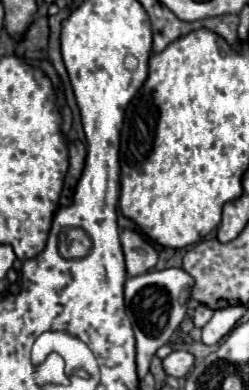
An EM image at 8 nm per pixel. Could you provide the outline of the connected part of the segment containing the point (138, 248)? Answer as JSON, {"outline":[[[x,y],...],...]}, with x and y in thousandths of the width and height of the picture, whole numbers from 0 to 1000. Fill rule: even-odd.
{"outline":[[[498,590],[482,600],[482,626],[498,641],[498,662],[506,662],[506,697],[514,708],[554,708],[578,703],[594,692],[610,692],[635,672],[635,646],[618,641],[618,631],[570,610],[554,595],[538,590]]]}

